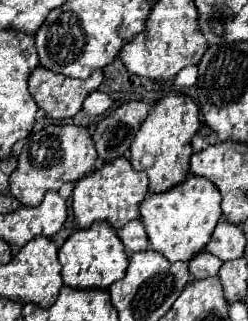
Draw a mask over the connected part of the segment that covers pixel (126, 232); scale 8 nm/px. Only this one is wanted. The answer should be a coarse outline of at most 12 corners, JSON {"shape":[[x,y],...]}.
{"shape":[[131,220],[117,234],[129,254],[149,248],[141,220]]}

